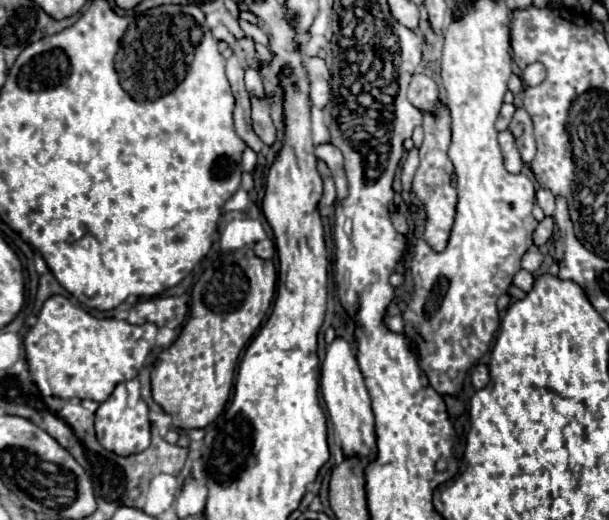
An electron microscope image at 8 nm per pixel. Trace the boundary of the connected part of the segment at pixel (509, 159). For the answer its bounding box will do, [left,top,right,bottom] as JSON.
[498,130,524,174]

